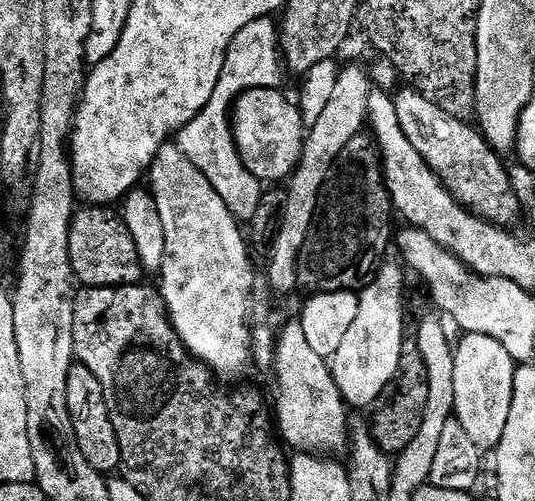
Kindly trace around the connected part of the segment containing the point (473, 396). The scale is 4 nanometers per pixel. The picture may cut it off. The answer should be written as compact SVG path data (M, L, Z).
M465 334L462 342L456 343L453 350L454 358L454 408L455 420L462 426L463 438L468 445L478 451L496 451L497 445L503 439L503 430L510 415L513 374L515 365L500 344L481 335Z

